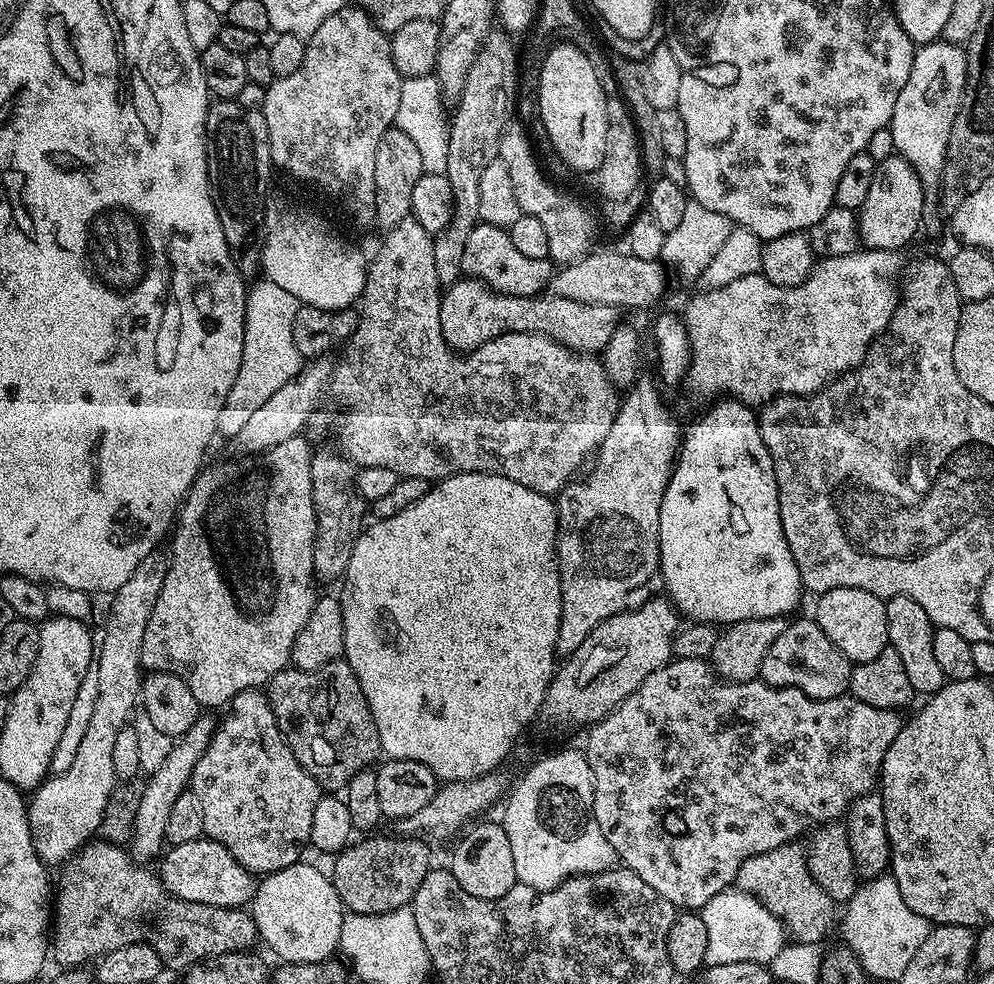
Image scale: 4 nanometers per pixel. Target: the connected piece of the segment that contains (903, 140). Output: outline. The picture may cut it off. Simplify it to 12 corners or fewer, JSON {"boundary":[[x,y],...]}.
{"boundary":[[915,49],[894,102],[896,152],[940,191],[968,53]]}

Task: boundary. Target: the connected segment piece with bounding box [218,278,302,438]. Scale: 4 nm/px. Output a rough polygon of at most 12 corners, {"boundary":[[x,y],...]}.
{"boundary":[[263,278],[244,298],[238,378],[218,414],[234,438],[302,367],[302,307]]}

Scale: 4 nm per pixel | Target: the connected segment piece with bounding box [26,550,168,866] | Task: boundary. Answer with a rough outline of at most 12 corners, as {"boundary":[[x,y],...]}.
{"boundary":[[153,550],[111,597],[98,694],[65,772],[27,801],[38,858],[100,831],[114,738],[142,683],[142,638],[168,573]]}

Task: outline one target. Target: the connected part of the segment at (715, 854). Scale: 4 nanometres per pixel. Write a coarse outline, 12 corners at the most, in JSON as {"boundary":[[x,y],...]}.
{"boundary":[[675,658],[587,729],[678,910],[877,787],[901,717]]}

